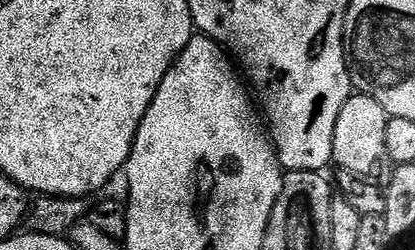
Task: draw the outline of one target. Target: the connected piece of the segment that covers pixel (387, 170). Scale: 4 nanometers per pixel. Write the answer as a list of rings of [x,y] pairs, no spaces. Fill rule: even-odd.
[[[360,92],[350,94],[347,104],[343,104],[343,112],[339,112],[339,121],[335,123],[333,162],[341,165],[340,169],[344,173],[363,176],[382,188],[388,186],[395,169],[387,152],[389,119],[379,100]]]

